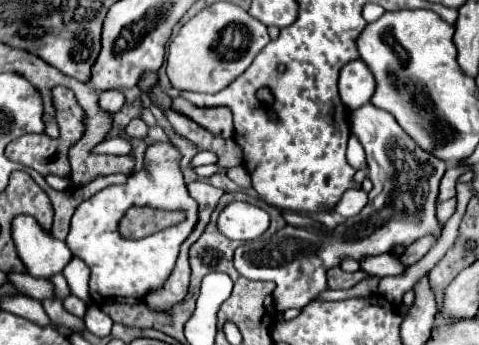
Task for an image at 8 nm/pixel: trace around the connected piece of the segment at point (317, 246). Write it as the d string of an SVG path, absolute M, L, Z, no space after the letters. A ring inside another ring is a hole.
M367 103L351 113L351 131L357 135L361 145L365 147L367 153L367 171L369 179L373 181L373 189L369 191L369 203L363 207L363 211L343 223L343 227L335 227L331 231L313 231L313 229L301 229L293 225L285 225L283 229L277 231L269 241L267 239L257 239L241 245L235 251L235 269L247 277L247 279L263 279L263 281L273 281L277 287L273 292L273 304L277 311L287 311L287 309L303 309L309 301L313 301L321 291L327 289L327 269L339 267L343 259L365 259L371 255L381 255L393 251L393 247L403 245L409 247L417 239L425 235L435 235L435 239L441 237L443 223L435 215L435 199L439 193L439 181L445 173L445 161L439 157L433 157L431 153L423 151L391 117L391 113ZM399 183L399 197L393 197L395 189Z

